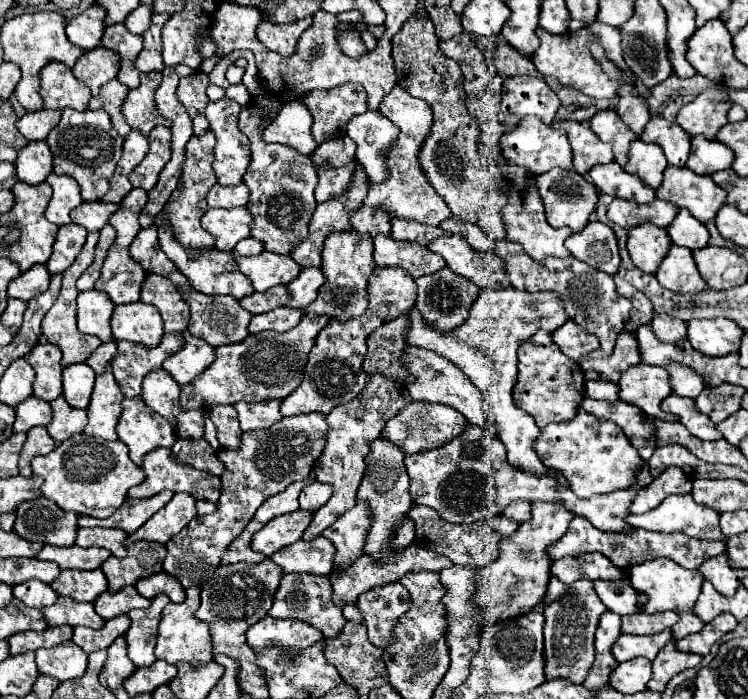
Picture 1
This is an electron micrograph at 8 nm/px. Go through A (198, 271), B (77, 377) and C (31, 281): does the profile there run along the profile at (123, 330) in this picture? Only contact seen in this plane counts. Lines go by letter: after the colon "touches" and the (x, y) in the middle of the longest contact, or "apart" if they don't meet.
A: apart
B: apart
C: apart

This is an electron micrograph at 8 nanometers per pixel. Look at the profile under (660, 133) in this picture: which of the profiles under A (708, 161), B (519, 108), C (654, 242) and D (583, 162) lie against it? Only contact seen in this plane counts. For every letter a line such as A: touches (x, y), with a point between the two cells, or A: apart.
A: touches (690, 150)
B: apart
C: apart
D: apart

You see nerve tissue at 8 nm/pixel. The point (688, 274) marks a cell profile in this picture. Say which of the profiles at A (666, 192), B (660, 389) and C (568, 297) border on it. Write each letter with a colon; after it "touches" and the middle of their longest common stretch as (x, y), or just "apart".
A: apart
B: apart
C: apart

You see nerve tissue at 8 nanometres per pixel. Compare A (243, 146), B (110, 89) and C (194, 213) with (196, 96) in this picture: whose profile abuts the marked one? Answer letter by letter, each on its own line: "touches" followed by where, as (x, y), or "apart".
A: touches (205, 114)
B: apart
C: touches (201, 134)

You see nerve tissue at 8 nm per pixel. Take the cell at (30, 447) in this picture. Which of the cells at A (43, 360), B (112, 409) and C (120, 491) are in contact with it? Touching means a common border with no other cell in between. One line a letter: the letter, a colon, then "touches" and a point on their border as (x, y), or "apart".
A: apart
B: apart
C: touches (38, 455)

